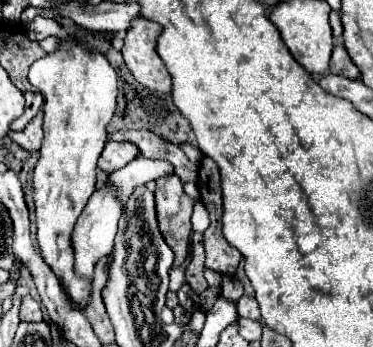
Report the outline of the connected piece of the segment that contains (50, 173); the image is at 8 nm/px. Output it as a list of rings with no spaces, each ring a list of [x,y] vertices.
[[[60,40],[56,52],[46,54],[30,66],[28,80],[44,96],[44,142],[34,168],[38,246],[44,262],[64,280],[70,298],[84,306],[90,300],[90,280],[78,278],[72,270],[70,236],[76,218],[94,192],[96,162],[108,140],[106,126],[116,110],[118,76],[106,56],[88,42]]]

